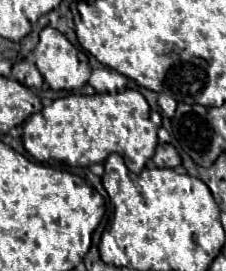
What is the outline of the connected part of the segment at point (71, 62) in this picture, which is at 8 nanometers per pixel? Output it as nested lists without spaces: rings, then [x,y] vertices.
[[[45,27],[41,31],[33,57],[45,83],[53,91],[81,89],[91,75],[87,55],[75,49],[67,37],[53,27]]]

